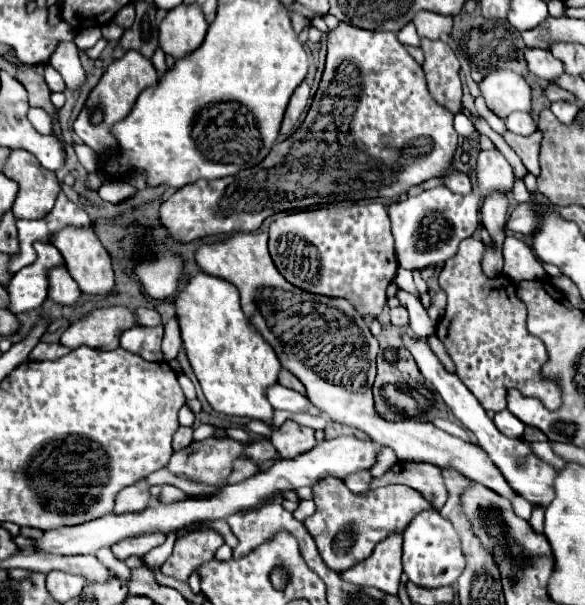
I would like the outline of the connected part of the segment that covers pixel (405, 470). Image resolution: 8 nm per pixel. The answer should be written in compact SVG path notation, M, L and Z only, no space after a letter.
M397 462L399 466L385 472L381 478L373 478L371 488L389 486L389 484L405 484L417 490L423 498L431 502L433 508L441 510L447 502L447 490L443 484L441 470L433 464L417 464L417 462Z

